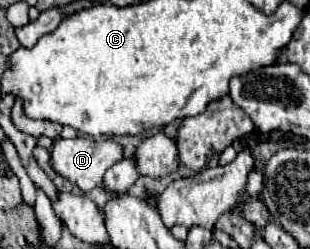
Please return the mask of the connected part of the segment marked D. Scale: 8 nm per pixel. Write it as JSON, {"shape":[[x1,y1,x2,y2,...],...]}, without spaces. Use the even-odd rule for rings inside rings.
{"shape":[[57,138,53,148,51,148,51,168,67,178,71,184,79,186,83,192,89,192,93,188,99,186,99,178,103,178,103,170,107,170,107,166,113,166,115,162,119,162,119,158,123,158,123,148,113,140,113,138,73,138,73,140,63,140]]}

